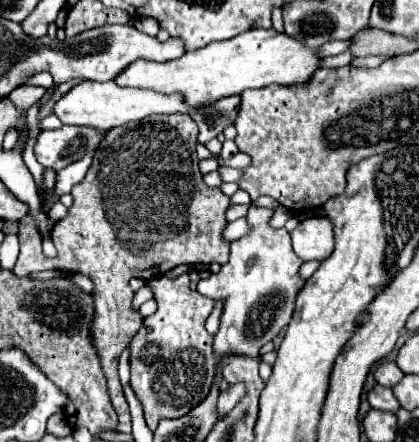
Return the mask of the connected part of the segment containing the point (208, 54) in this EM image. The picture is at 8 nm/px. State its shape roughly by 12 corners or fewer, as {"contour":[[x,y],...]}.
{"contour":[[274,29],[138,59],[120,87],[192,109],[270,83],[306,83],[318,55]]}

